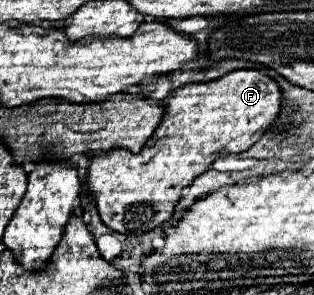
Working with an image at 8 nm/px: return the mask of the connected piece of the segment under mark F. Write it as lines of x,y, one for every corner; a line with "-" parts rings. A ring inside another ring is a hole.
234,70
214,82
172,90
162,100
162,124
140,154
114,148
92,156
88,194
94,198
102,222
120,234
144,234
160,226
172,216
182,188
208,170
216,158
244,152
260,140
278,118
280,104
280,88
258,70

